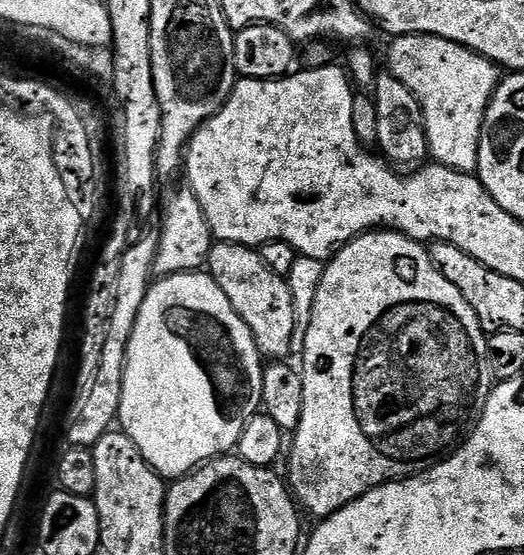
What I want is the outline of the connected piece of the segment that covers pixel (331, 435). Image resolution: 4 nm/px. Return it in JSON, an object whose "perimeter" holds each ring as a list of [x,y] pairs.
{"perimeter":[[[371,230],[362,233],[355,240],[348,244],[343,244],[333,256],[330,257],[324,270],[324,278],[320,278],[320,290],[316,290],[316,302],[312,306],[312,318],[310,325],[304,329],[303,338],[300,340],[300,348],[302,344],[302,364],[300,363],[300,371],[302,373],[302,381],[304,382],[304,410],[300,414],[300,426],[292,434],[291,442],[288,444],[288,456],[290,452],[290,476],[288,475],[288,487],[297,503],[303,509],[306,508],[312,515],[317,518],[325,518],[339,512],[344,506],[350,504],[356,498],[360,498],[365,492],[369,492],[371,488],[379,488],[381,484],[389,484],[392,480],[405,480],[408,476],[417,476],[419,472],[427,472],[432,466],[436,466],[440,461],[445,460],[447,455],[458,447],[460,441],[471,431],[472,425],[482,414],[482,408],[486,404],[486,399],[492,387],[492,377],[490,375],[490,349],[488,347],[488,336],[484,331],[478,315],[472,310],[472,306],[468,306],[468,302],[464,298],[464,294],[460,294],[460,290],[456,290],[456,286],[452,286],[452,282],[448,282],[448,278],[444,278],[444,274],[432,262],[429,251],[419,241],[410,240],[403,236],[402,233],[393,230]]]}

